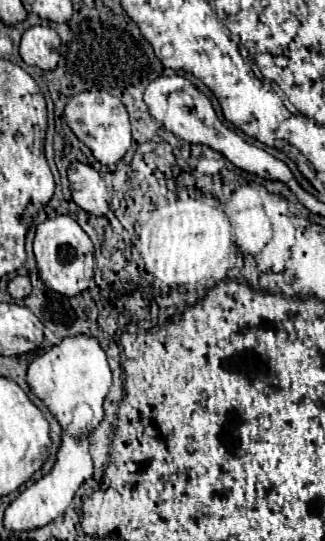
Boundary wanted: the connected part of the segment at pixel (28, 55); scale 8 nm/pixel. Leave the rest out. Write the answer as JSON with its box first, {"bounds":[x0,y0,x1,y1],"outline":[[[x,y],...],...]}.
{"bounds":[20,26,60,70],"outline":[[[32,26],[22,34],[20,56],[28,66],[54,70],[58,64],[60,38],[50,26]]]}

